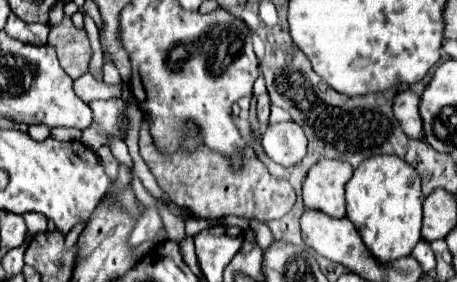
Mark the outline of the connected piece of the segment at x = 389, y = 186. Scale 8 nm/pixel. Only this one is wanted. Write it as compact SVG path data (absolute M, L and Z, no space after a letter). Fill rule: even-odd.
M372 156L364 160L346 184L346 218L362 236L370 254L382 262L408 256L420 240L422 192L416 170L398 156Z

